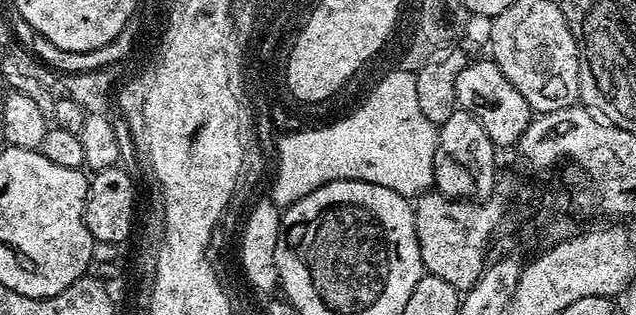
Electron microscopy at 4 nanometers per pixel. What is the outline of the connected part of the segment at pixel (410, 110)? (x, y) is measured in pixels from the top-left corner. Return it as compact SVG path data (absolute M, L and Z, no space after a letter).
M401 67L395 68L395 73L390 73L374 90L370 93L370 98L355 111L351 117L346 117L343 121L338 121L335 125L326 125L323 129L319 127L304 128L299 132L287 132L282 138L283 141L278 145L278 174L274 177L274 193L272 200L279 207L289 207L295 205L300 199L304 199L312 191L316 191L322 185L327 185L333 181L363 181L372 183L380 187L388 187L392 191L402 194L403 197L410 199L423 191L429 190L434 185L434 156L438 146L438 131L420 111L420 103L416 99L416 76L413 72L407 71Z

